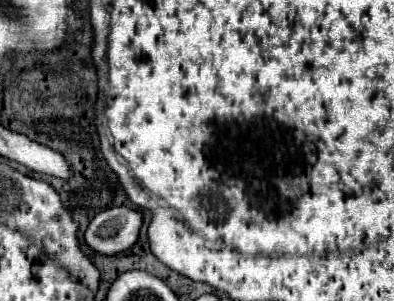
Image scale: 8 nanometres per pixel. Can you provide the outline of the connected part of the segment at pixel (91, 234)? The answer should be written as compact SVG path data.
M114 206L96 214L86 230L86 242L98 254L118 254L132 248L140 236L142 212Z

